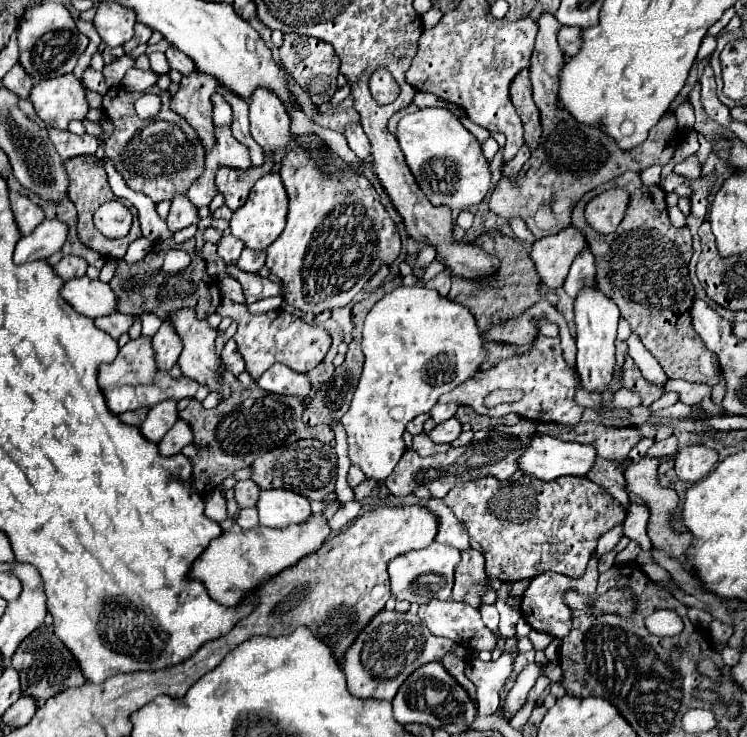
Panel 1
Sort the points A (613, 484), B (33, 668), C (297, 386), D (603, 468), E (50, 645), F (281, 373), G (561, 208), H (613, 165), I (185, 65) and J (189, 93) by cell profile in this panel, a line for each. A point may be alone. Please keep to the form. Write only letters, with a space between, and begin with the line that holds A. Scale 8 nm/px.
A D
B E
C F
G H
I
J

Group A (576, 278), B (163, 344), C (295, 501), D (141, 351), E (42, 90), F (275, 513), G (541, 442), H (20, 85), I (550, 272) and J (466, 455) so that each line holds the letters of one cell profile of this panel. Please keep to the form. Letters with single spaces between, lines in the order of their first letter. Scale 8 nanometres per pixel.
A
B
C F
D
E
G
H
I
J

